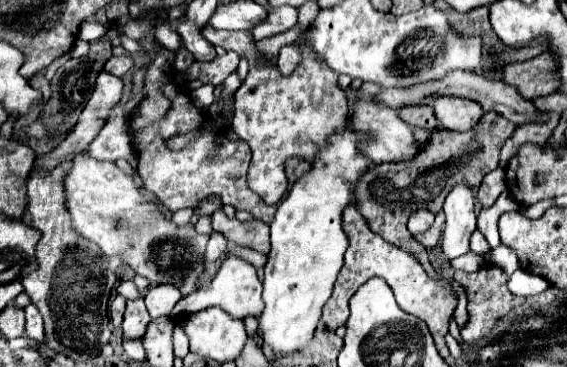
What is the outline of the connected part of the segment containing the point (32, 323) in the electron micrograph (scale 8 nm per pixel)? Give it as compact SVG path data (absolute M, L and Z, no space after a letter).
M29 304L29 306L25 308L25 316L27 316L27 326L25 326L27 336L33 338L33 340L37 340L37 342L43 342L45 332L43 332L43 318L41 318L41 312L39 312L33 304Z

